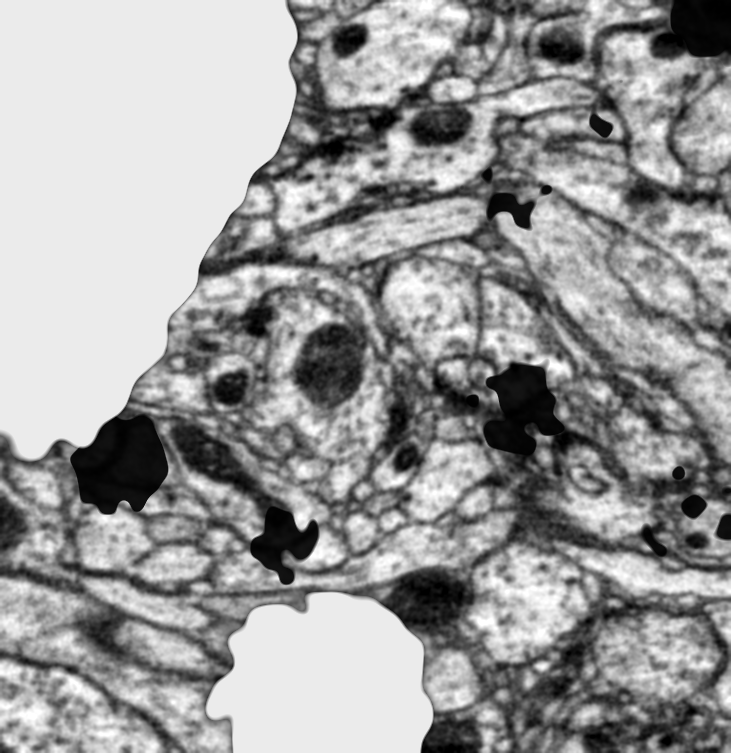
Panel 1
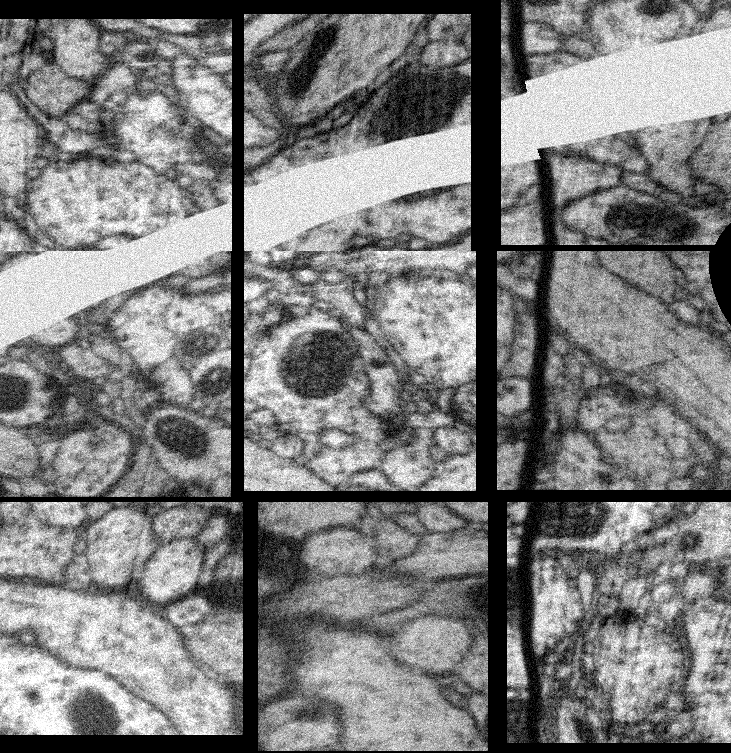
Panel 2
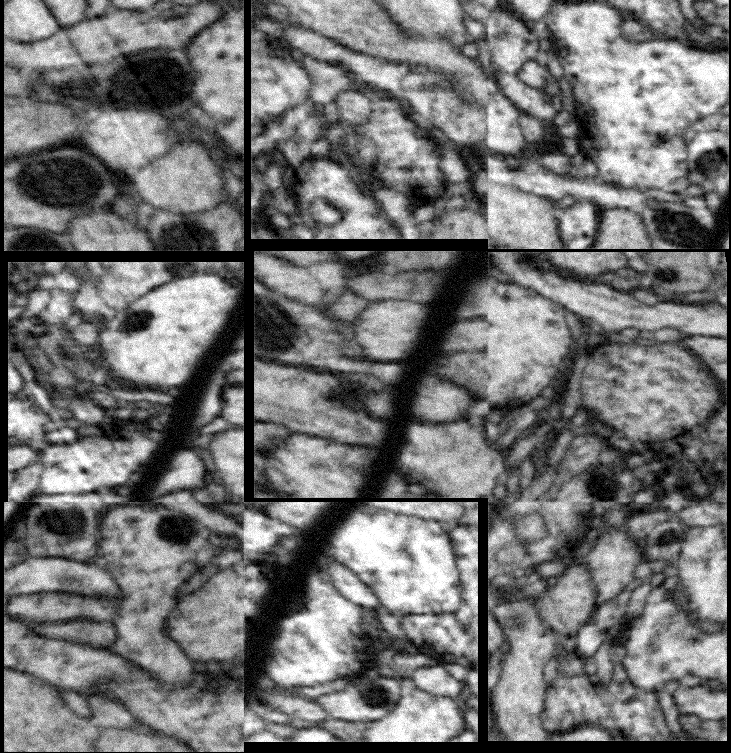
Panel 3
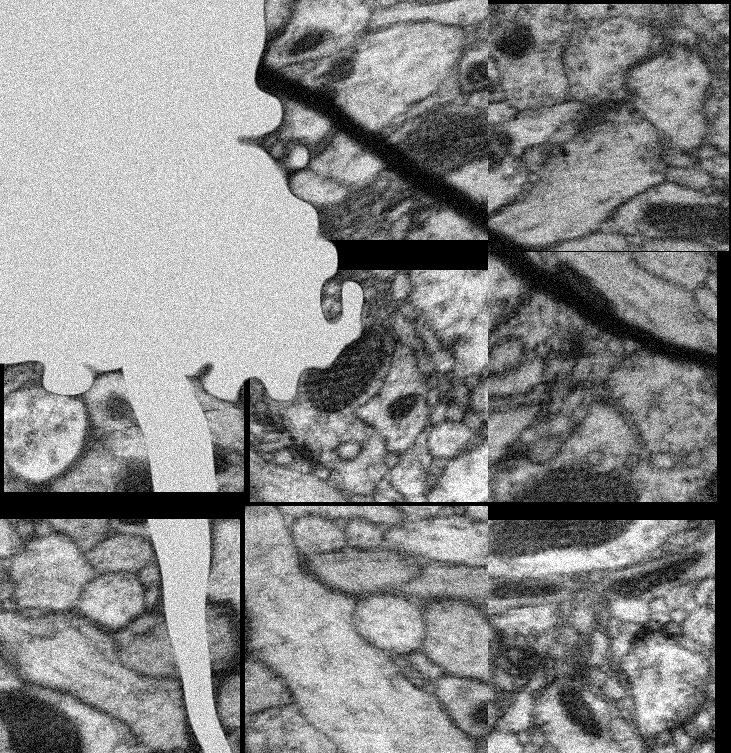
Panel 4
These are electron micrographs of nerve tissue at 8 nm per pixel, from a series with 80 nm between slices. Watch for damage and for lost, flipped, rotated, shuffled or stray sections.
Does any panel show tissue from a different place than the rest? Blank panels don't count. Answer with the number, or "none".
none

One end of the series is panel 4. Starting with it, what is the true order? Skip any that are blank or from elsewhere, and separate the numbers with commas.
4, 2, 1, 3

